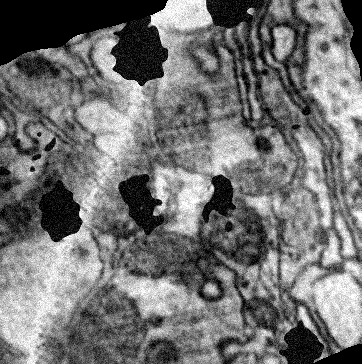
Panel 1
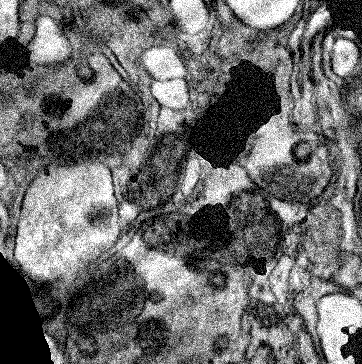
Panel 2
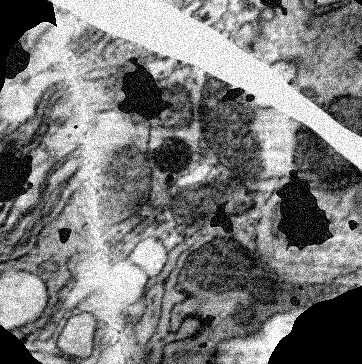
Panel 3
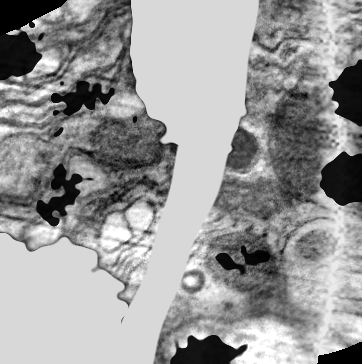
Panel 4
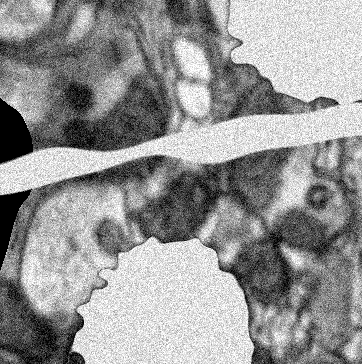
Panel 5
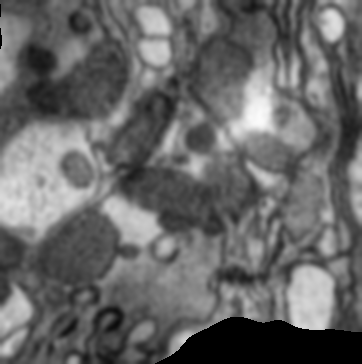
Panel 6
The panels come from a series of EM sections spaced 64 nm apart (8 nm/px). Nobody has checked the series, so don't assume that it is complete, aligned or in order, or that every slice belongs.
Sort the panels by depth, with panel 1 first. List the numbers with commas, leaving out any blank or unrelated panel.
1, 2, 5, 6, 3, 4

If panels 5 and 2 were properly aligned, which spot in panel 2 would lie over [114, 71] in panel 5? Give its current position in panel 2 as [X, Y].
[89, 86]

